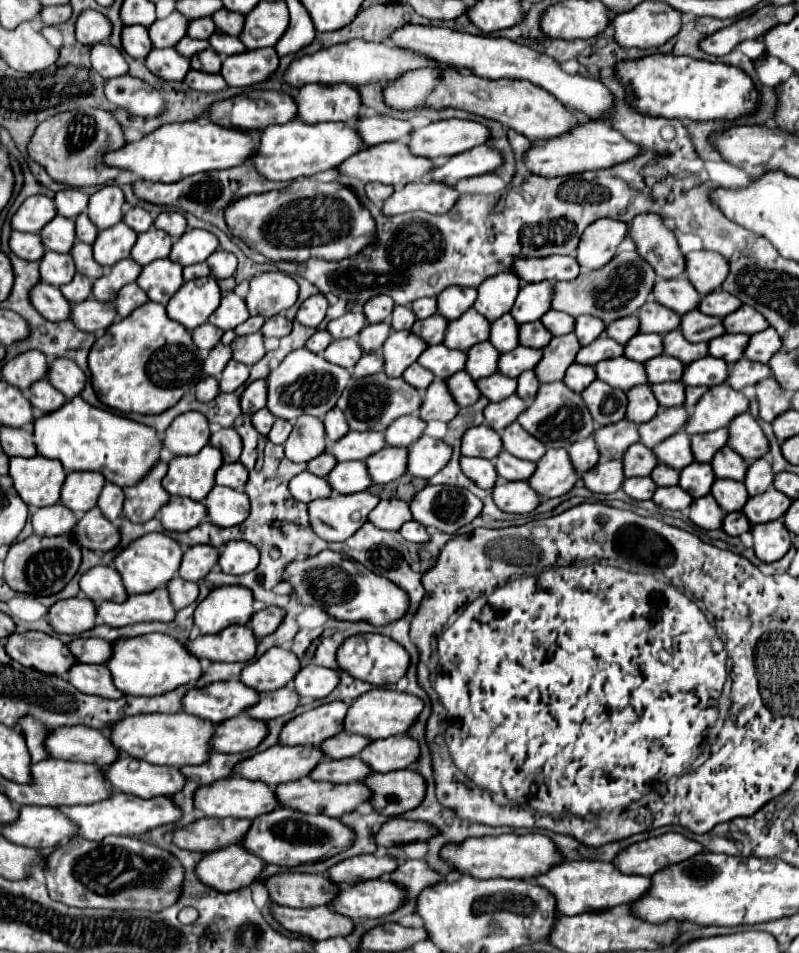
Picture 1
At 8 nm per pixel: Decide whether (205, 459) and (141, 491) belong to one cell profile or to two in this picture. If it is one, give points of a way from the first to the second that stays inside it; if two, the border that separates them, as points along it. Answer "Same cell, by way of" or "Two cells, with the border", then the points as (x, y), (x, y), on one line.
Two cells, with the border (168, 460), (168, 471), (161, 483), (164, 490), (171, 497)

